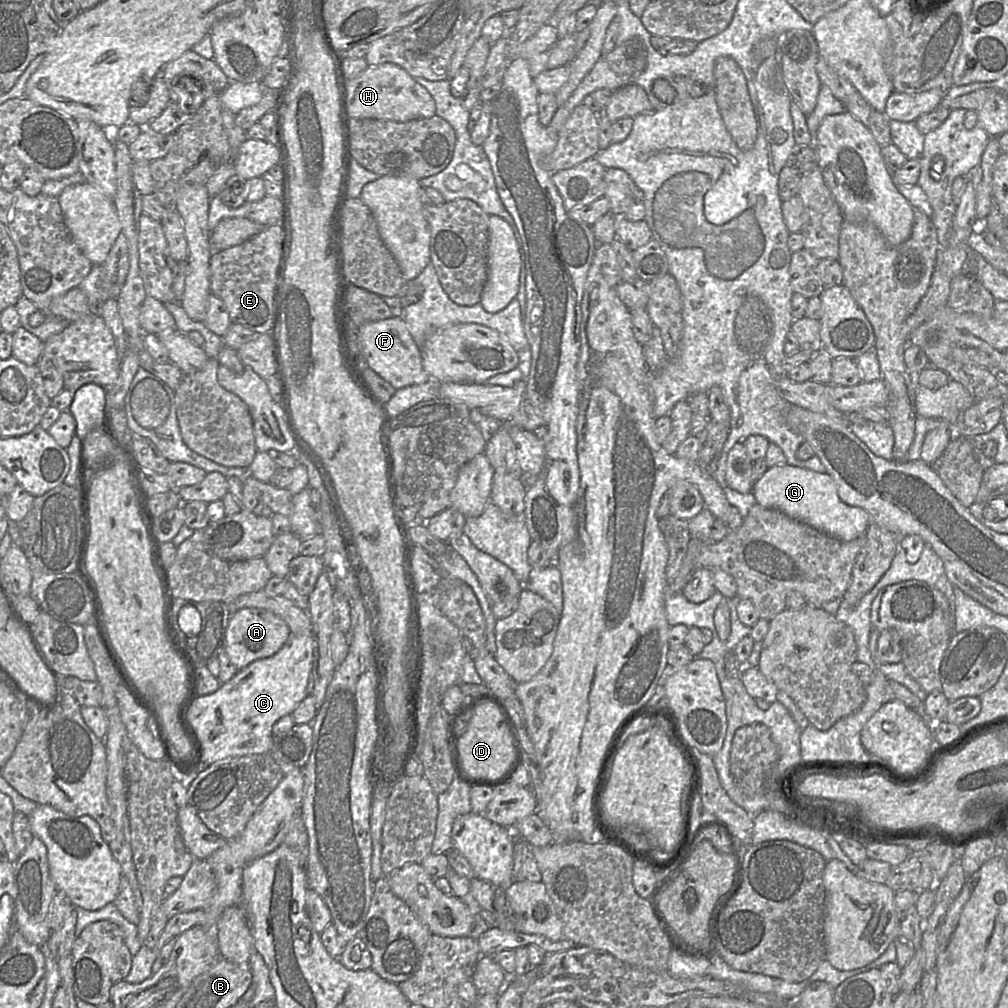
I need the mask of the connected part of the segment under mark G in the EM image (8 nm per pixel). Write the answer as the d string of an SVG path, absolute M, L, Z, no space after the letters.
M787 463L769 467L754 483L752 493L761 506L779 510L792 519L842 541L851 541L864 535L872 522L867 511L847 505L840 499L835 481L828 473L819 473Z

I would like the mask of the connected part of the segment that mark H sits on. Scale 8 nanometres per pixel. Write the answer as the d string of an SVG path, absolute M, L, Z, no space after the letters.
M392 62L368 65L355 78L345 80L348 118L374 118L405 122L436 115L436 103L429 91L402 67Z

